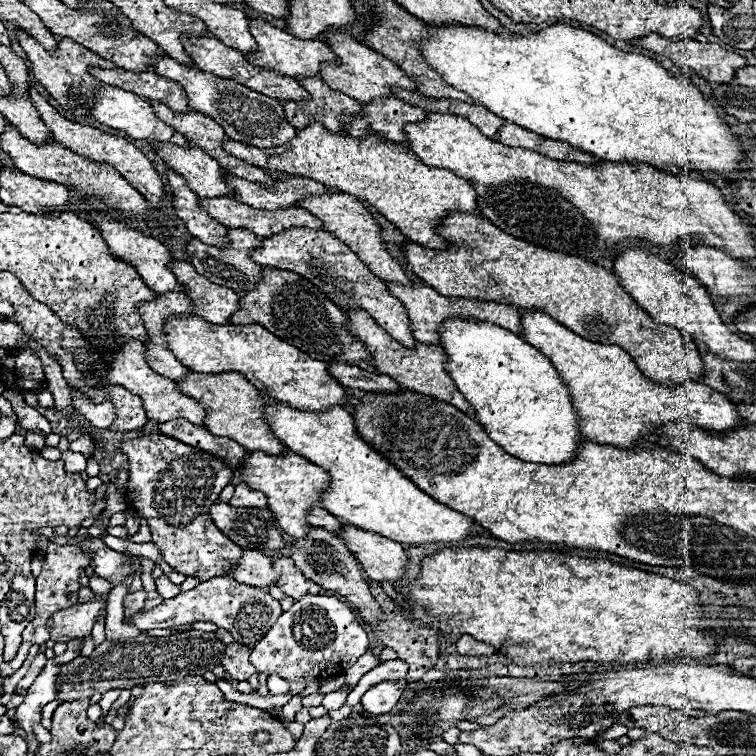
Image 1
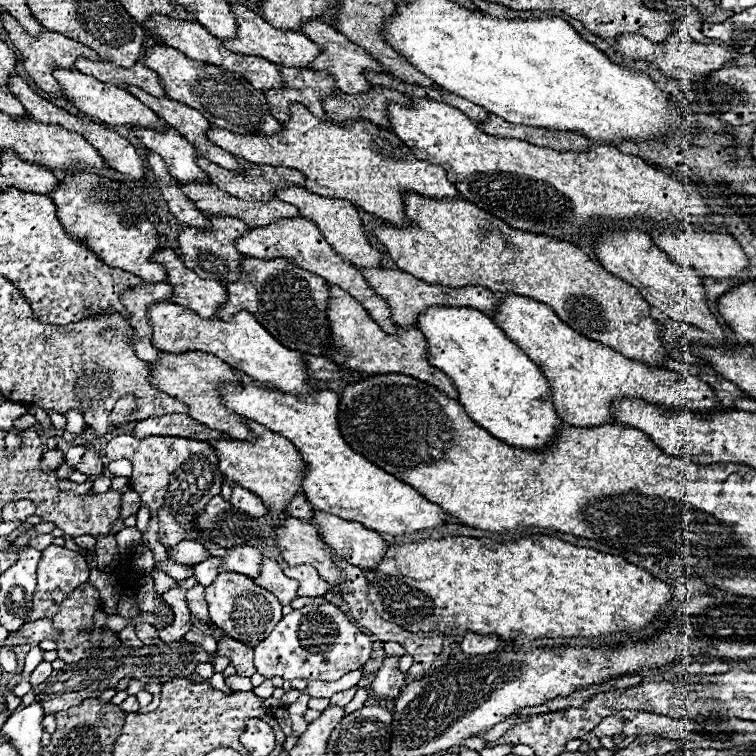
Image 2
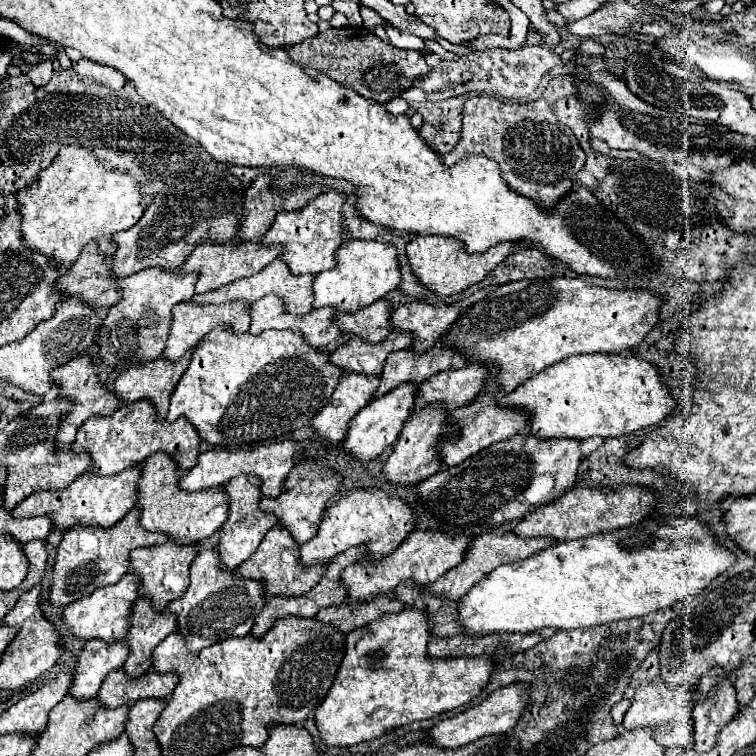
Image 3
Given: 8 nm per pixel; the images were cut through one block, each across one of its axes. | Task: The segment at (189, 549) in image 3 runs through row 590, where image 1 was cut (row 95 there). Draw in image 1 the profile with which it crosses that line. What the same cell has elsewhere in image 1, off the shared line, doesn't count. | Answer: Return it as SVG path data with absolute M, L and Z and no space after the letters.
M92 66L90 74L96 76L104 84L118 86L118 88L134 92L134 94L138 94L142 98L158 100L158 102L166 104L168 108L172 108L176 112L188 112L190 110L184 90L180 86L176 86L176 82L168 82L168 78L160 78L154 72L132 74L132 72L120 70L120 68L106 70L106 68Z

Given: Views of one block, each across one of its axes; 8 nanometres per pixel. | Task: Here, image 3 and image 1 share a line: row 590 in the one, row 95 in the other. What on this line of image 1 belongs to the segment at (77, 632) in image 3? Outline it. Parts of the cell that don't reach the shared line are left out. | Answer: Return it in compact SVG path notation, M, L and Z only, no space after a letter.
M102 84L100 90L96 90L96 102L92 108L92 118L96 118L104 126L126 132L128 136L132 136L136 140L158 140L158 142L172 142L178 146L188 146L188 140L182 134L178 134L176 130L172 130L168 124L160 122L160 118L154 116L150 104L144 98L140 98L132 92L124 92L122 88L116 88L116 86Z

